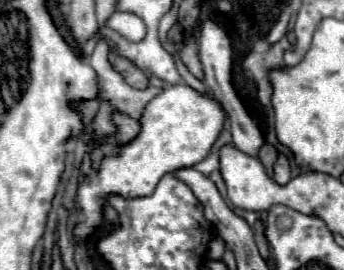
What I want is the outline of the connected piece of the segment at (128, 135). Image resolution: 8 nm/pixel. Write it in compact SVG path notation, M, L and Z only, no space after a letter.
M119 113L115 115L115 121L117 121L117 125L119 125L117 137L119 137L123 143L131 143L131 141L139 135L139 131L141 131L139 121L133 121L133 119L123 117L123 115L119 115Z

